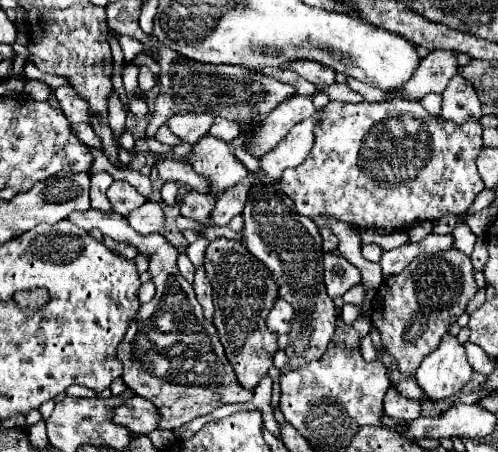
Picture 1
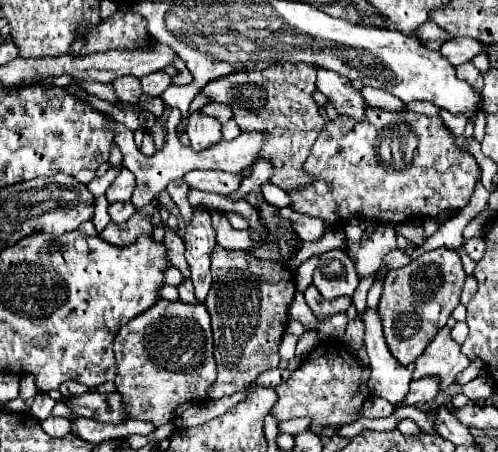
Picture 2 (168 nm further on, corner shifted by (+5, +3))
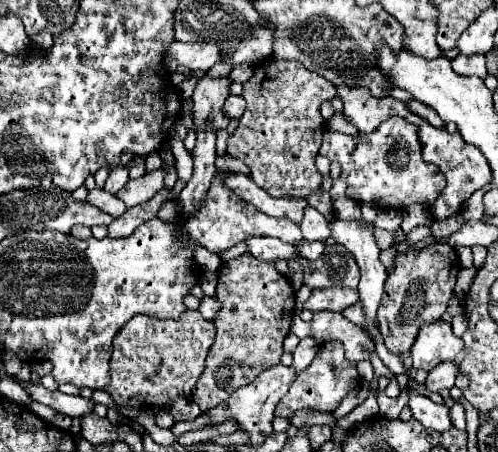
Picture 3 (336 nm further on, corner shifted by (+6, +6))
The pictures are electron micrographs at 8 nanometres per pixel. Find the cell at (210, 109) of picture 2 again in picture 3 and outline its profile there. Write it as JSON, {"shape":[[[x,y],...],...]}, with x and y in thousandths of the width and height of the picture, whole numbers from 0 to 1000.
{"shape":[[[462,210],[446,232],[446,246],[454,250],[454,259],[474,263],[474,268],[486,259],[490,241],[494,241],[494,223],[486,215],[474,215],[474,210]]]}

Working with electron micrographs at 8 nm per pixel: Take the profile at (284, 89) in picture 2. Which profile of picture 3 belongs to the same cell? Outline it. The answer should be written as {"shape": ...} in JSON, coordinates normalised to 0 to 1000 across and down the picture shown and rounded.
{"shape":[[[546,126],[542,135],[514,144],[506,170],[486,184],[486,192],[486,215],[498,232],[494,259],[486,259],[486,277],[478,277],[474,294],[466,294],[458,308],[458,343],[490,356],[502,369],[514,409],[522,409],[546,436],[614,436],[622,458],[639,462],[655,485],[667,485],[663,427],[647,414],[647,387],[635,374],[631,352],[639,343],[651,299],[651,263],[643,254],[643,232],[655,219],[671,219],[671,188],[651,170],[639,170],[639,162],[622,162],[602,135]]]}

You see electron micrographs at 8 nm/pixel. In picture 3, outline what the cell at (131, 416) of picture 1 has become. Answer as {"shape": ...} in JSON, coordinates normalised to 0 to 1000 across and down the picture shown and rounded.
{"shape":[[[68,847],[56,852],[56,869],[68,887],[100,896],[104,905],[137,923],[169,923],[173,914],[185,914],[193,896],[185,883],[169,883],[165,874],[129,874],[120,865],[96,865],[84,852],[68,852]]]}

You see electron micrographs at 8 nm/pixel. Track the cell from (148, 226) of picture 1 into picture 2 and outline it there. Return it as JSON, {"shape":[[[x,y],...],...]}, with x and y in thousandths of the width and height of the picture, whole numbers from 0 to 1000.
{"shape":[[[227,447],[227,451],[219,451],[219,478],[223,478],[223,491],[231,491],[231,496],[255,491],[267,469],[271,469],[271,460],[267,460],[263,447]]]}

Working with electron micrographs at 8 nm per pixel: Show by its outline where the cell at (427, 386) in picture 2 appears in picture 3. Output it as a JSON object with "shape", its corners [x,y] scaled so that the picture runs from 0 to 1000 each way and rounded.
{"shape":[[[888,803],[888,808],[876,808],[876,812],[859,825],[851,856],[855,856],[859,865],[908,861],[908,856],[912,856],[916,825],[920,825],[916,803]]]}

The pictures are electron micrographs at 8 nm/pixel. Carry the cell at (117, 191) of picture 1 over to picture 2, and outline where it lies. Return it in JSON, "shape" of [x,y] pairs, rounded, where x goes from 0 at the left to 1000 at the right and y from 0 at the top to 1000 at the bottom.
{"shape":[[[243,372],[243,381],[235,385],[235,394],[223,403],[219,420],[215,420],[215,442],[219,447],[239,447],[239,442],[259,442],[263,425],[271,420],[271,389],[263,389],[263,381],[255,372]]]}

